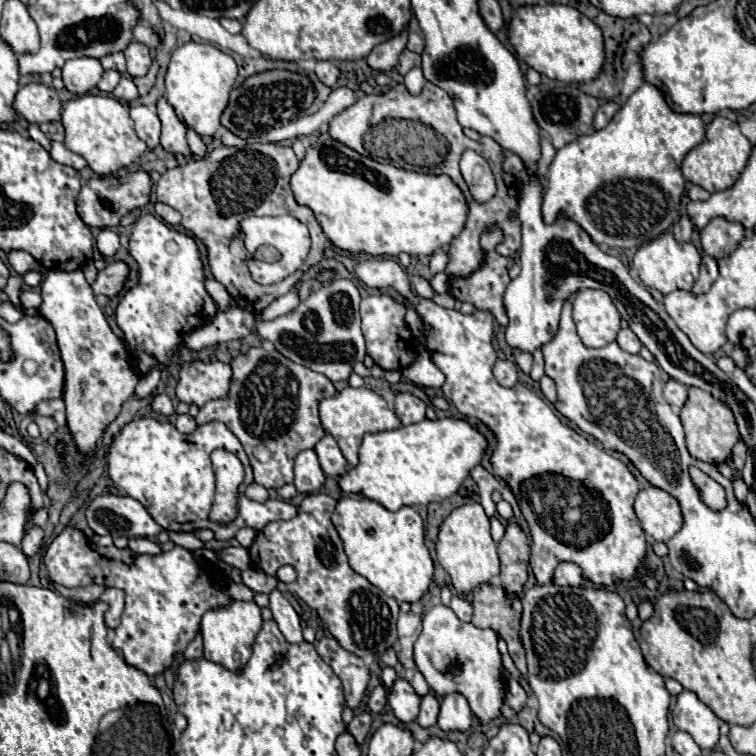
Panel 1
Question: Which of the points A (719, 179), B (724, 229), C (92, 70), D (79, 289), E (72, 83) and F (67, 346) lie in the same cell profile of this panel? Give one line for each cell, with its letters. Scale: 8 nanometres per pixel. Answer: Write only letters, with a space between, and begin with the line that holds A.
A
B
C E
D F

